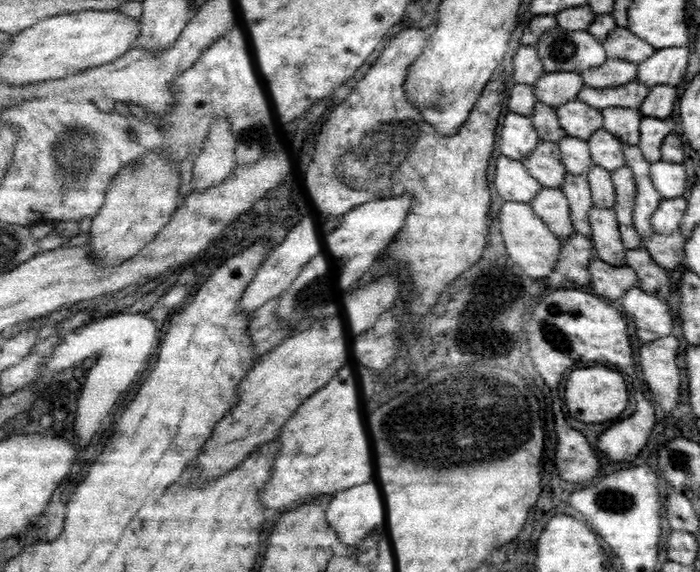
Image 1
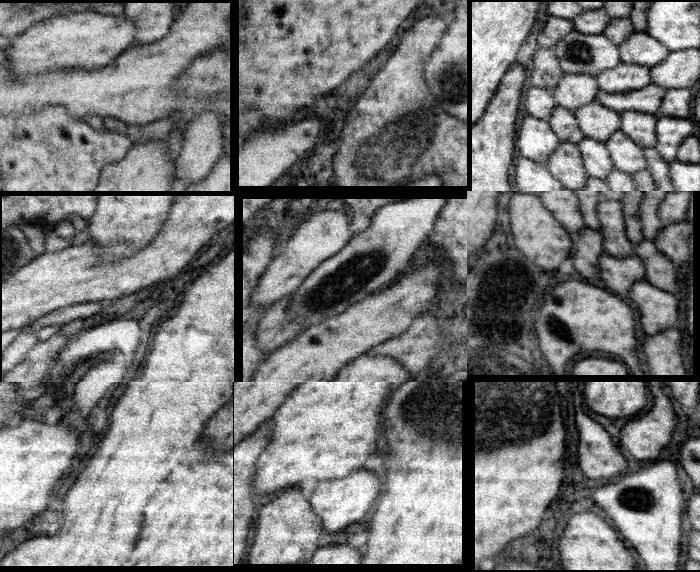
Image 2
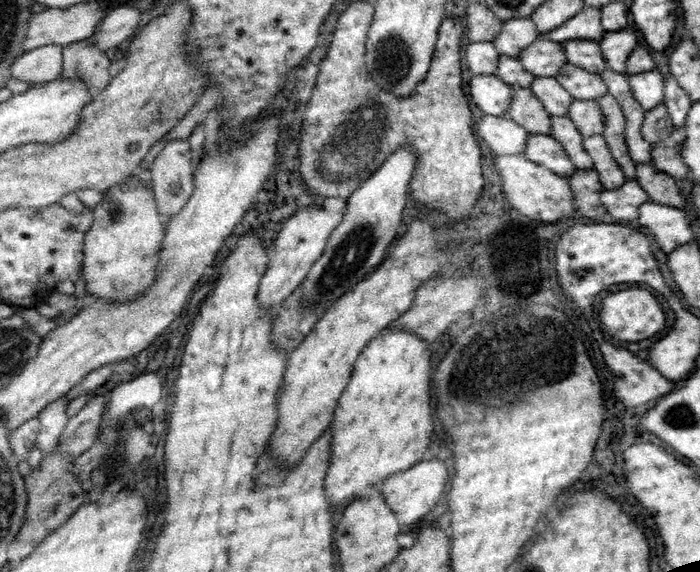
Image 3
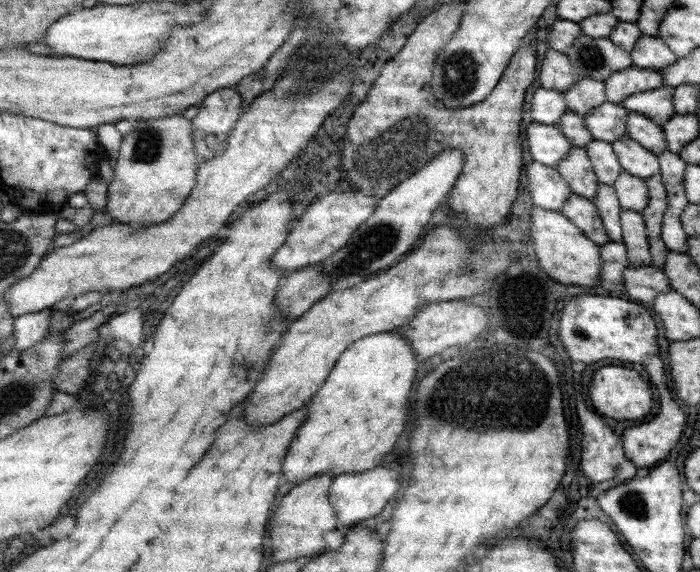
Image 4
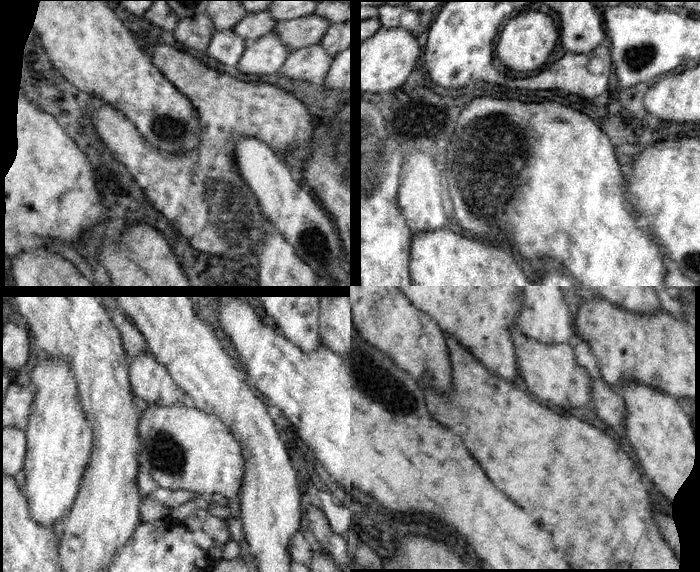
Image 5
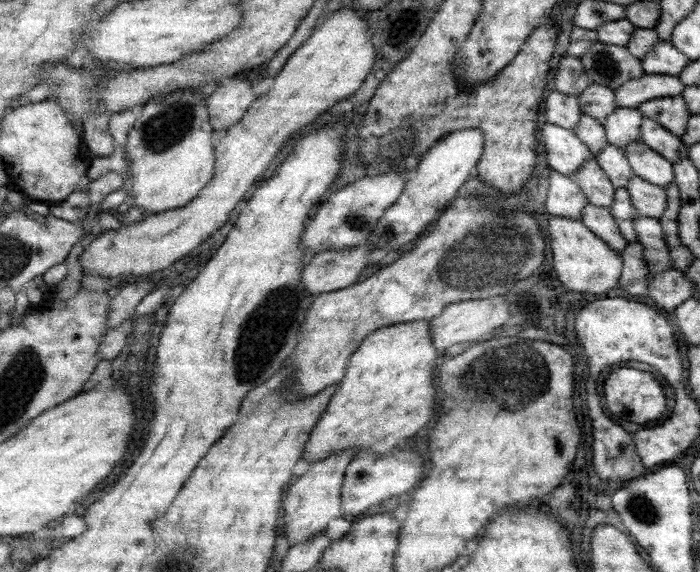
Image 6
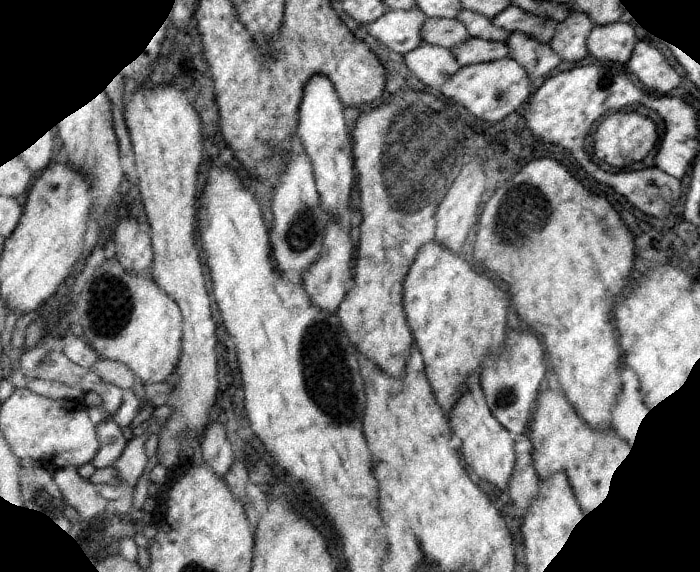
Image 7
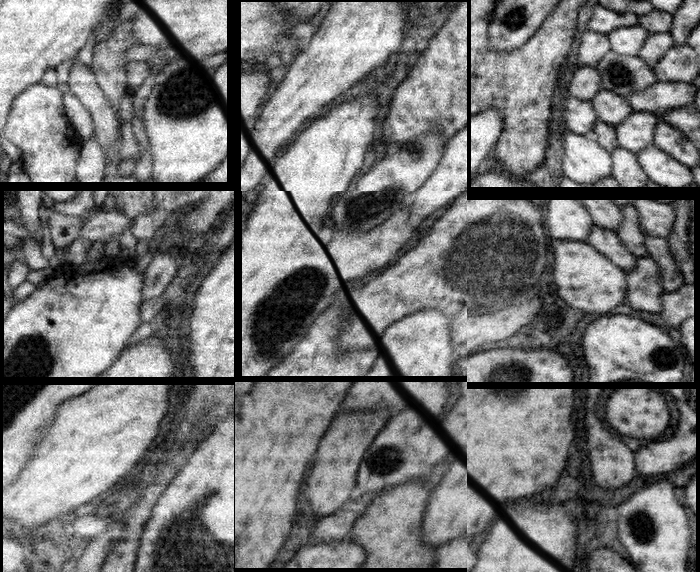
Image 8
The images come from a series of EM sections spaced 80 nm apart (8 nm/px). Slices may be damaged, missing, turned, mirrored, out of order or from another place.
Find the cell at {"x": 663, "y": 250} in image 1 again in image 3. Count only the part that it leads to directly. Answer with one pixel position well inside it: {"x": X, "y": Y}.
{"x": 667, "y": 157}

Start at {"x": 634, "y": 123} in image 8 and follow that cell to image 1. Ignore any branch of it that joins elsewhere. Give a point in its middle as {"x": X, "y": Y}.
{"x": 579, "y": 120}

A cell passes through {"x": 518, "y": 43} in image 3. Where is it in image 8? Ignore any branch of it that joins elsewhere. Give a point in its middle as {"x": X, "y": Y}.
{"x": 609, "y": 107}

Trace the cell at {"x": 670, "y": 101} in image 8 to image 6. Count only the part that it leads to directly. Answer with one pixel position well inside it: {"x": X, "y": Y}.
{"x": 632, "y": 94}

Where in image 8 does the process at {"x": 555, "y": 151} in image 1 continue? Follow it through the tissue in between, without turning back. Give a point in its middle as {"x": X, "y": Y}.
{"x": 606, "y": 214}

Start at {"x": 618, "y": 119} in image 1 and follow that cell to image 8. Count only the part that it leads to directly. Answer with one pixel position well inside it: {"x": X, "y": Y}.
{"x": 668, "y": 138}

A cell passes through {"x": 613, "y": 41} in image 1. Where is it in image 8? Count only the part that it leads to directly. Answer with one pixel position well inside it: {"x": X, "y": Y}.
{"x": 680, "y": 64}

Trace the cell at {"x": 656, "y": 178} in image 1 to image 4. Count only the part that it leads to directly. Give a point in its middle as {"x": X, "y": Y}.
{"x": 699, "y": 178}

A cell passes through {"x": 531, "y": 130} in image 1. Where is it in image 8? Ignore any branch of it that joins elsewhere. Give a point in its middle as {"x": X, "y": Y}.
{"x": 584, "y": 161}

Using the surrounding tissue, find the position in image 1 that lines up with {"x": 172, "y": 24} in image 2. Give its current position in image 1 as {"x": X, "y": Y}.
{"x": 192, "y": 18}

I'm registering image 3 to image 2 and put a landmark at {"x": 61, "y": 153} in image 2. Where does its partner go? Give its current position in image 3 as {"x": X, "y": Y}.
{"x": 39, "y": 236}

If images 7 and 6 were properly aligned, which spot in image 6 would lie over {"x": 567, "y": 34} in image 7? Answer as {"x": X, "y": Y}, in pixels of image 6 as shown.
{"x": 683, "y": 285}

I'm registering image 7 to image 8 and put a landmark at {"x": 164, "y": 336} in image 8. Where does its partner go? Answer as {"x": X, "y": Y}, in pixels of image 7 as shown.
{"x": 267, "y": 471}

